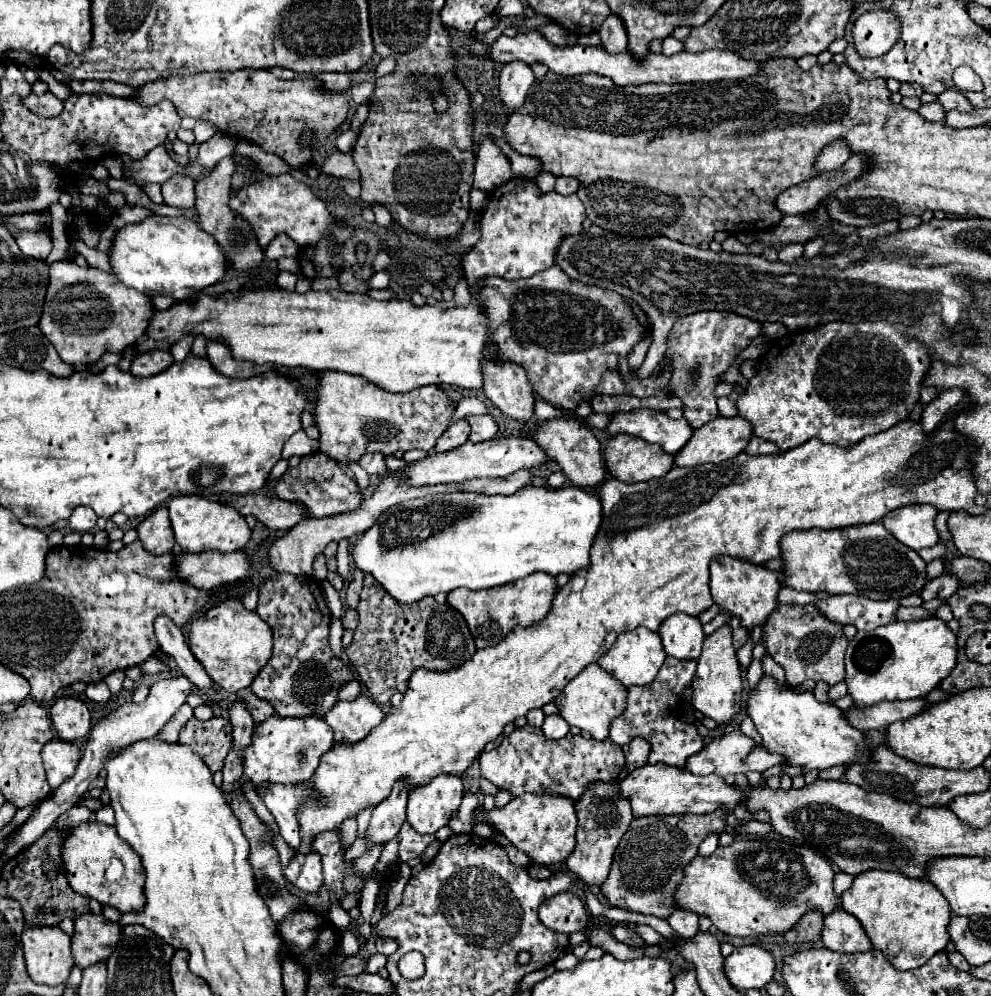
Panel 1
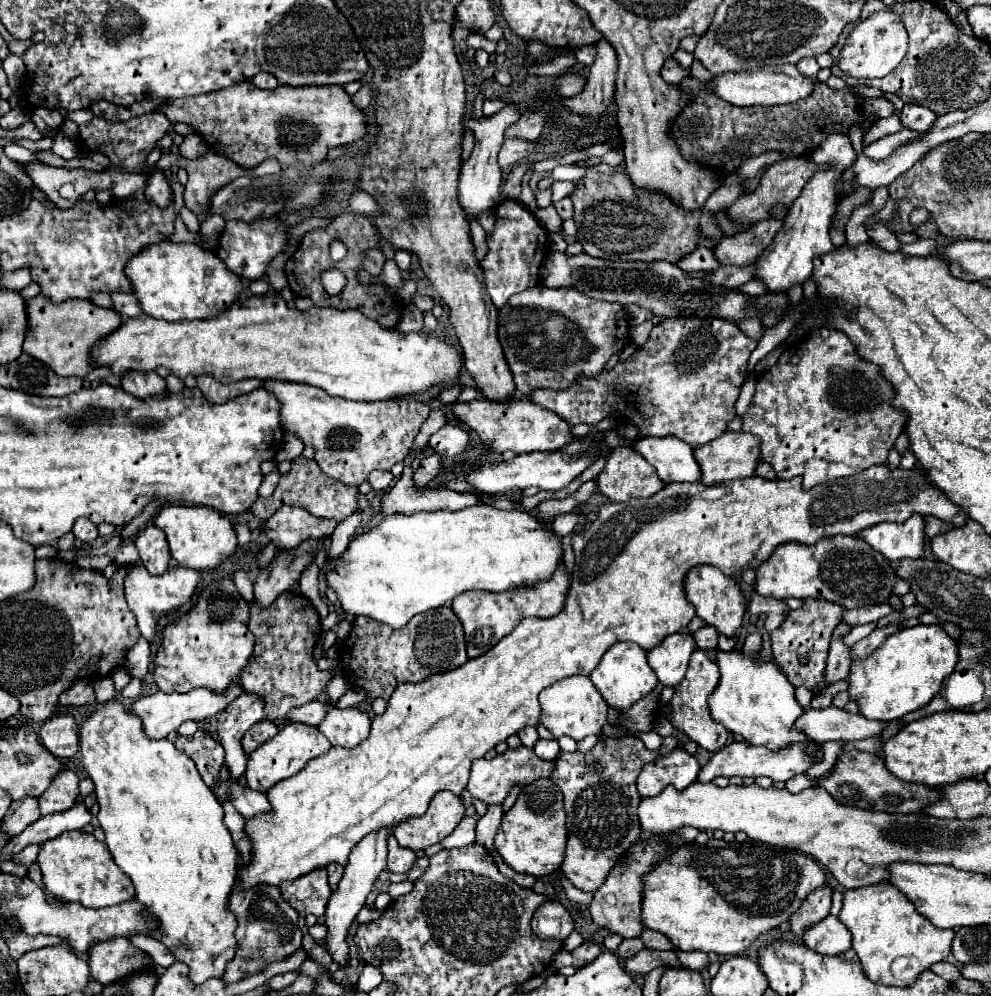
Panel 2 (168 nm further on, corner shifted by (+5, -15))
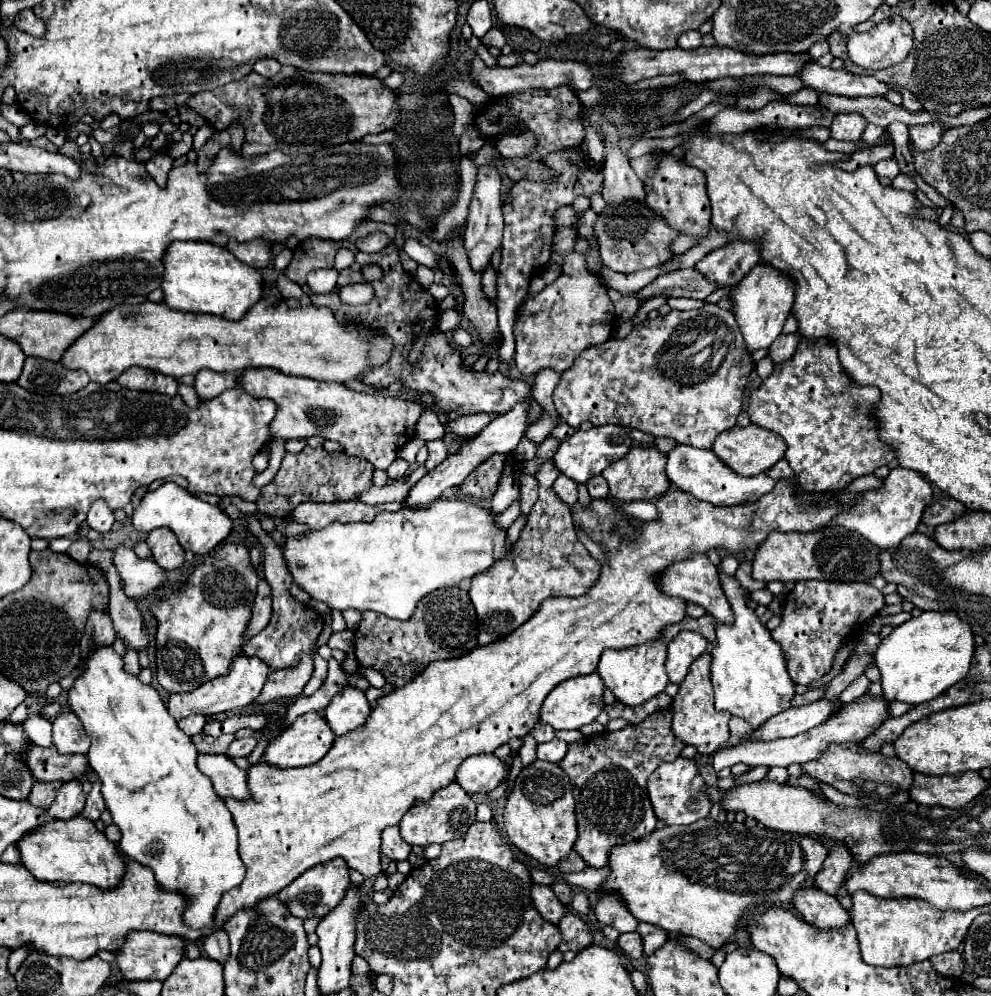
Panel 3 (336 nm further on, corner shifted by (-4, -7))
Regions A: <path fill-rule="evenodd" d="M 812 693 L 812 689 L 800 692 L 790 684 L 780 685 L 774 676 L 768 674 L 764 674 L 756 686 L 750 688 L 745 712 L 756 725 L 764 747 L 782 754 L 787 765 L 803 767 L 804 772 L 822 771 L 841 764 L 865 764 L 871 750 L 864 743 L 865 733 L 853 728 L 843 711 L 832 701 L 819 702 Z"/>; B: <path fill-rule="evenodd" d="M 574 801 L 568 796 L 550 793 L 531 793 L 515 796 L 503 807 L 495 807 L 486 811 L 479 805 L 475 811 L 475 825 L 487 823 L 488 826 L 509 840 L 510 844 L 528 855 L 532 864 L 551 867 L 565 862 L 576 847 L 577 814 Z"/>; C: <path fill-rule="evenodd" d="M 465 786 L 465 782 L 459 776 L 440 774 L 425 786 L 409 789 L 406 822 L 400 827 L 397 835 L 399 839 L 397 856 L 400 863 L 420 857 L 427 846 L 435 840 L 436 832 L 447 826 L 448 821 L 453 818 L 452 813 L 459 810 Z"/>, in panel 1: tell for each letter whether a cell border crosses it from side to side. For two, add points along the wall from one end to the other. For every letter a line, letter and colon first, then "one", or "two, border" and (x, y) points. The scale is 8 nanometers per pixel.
A: one
B: one
C: two, border (407, 821), (414, 830), (421, 834), (433, 835)

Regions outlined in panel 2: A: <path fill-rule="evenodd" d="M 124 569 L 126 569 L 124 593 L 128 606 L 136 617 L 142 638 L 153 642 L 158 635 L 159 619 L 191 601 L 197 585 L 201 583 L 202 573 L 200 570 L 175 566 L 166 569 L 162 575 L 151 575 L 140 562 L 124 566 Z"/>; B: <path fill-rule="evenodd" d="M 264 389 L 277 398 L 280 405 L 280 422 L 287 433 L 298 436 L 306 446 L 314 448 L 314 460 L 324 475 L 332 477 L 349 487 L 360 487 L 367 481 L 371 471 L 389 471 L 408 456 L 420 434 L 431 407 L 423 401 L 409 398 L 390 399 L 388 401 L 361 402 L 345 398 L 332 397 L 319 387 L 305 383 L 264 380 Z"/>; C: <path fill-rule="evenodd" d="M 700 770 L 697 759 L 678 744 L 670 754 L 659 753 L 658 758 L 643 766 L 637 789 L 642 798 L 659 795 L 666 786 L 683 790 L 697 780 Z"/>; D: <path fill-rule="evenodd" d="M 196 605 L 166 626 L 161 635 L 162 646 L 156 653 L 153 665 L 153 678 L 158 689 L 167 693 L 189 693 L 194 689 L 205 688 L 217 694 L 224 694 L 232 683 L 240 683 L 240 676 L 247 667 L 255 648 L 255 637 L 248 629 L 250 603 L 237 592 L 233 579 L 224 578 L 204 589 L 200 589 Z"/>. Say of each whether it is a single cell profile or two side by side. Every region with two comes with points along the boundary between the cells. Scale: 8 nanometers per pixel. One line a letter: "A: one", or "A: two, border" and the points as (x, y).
A: one
B: one
C: one
D: one

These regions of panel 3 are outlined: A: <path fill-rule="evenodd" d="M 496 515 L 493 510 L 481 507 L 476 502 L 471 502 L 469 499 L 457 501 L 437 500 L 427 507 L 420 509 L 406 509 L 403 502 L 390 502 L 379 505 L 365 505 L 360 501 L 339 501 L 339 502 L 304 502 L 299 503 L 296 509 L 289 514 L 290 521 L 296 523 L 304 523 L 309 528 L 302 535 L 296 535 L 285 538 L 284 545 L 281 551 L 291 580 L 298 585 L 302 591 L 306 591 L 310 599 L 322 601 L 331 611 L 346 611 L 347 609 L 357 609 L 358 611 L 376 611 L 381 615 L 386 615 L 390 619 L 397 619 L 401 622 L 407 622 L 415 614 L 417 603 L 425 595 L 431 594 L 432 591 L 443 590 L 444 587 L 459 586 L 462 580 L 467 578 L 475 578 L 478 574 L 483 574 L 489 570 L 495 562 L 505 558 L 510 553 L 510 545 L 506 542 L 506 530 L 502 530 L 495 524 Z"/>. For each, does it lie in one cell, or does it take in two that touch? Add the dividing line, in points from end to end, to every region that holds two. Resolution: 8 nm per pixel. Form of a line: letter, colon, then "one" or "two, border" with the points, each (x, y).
A: two, border (403, 506), (394, 511), (382, 510), (369, 521), (334, 521), (319, 529), (309, 529)

